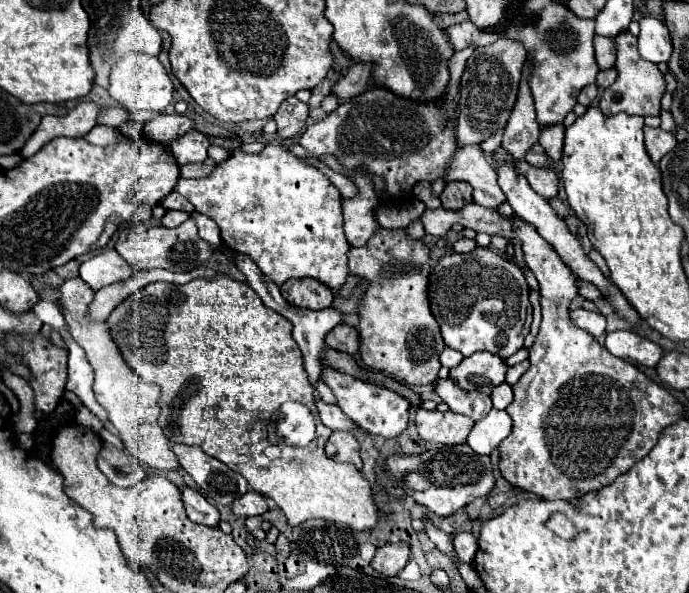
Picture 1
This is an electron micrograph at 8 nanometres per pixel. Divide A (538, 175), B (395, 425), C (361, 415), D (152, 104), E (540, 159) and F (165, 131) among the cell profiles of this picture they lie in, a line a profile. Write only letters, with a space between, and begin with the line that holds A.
A
B C
D
E
F

